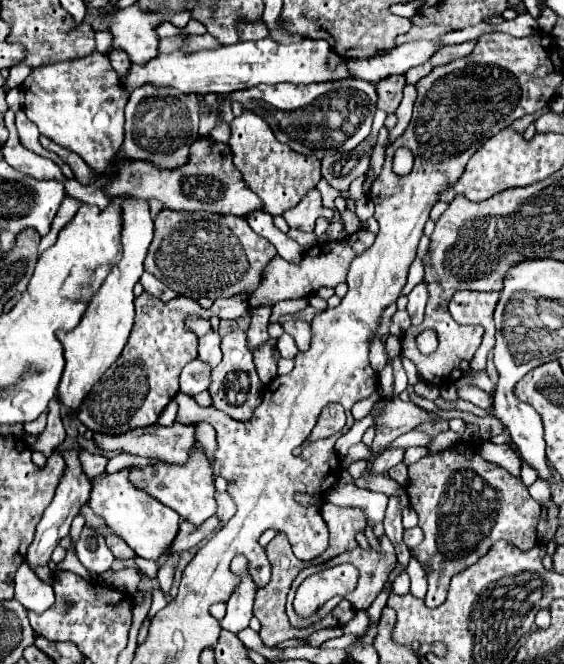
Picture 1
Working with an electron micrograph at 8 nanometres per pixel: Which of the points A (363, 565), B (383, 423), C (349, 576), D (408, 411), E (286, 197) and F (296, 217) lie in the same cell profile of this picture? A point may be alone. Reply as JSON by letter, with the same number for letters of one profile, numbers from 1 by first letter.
{"A":1,"B":2,"C":3,"D":2,"E":4,"F":5}

